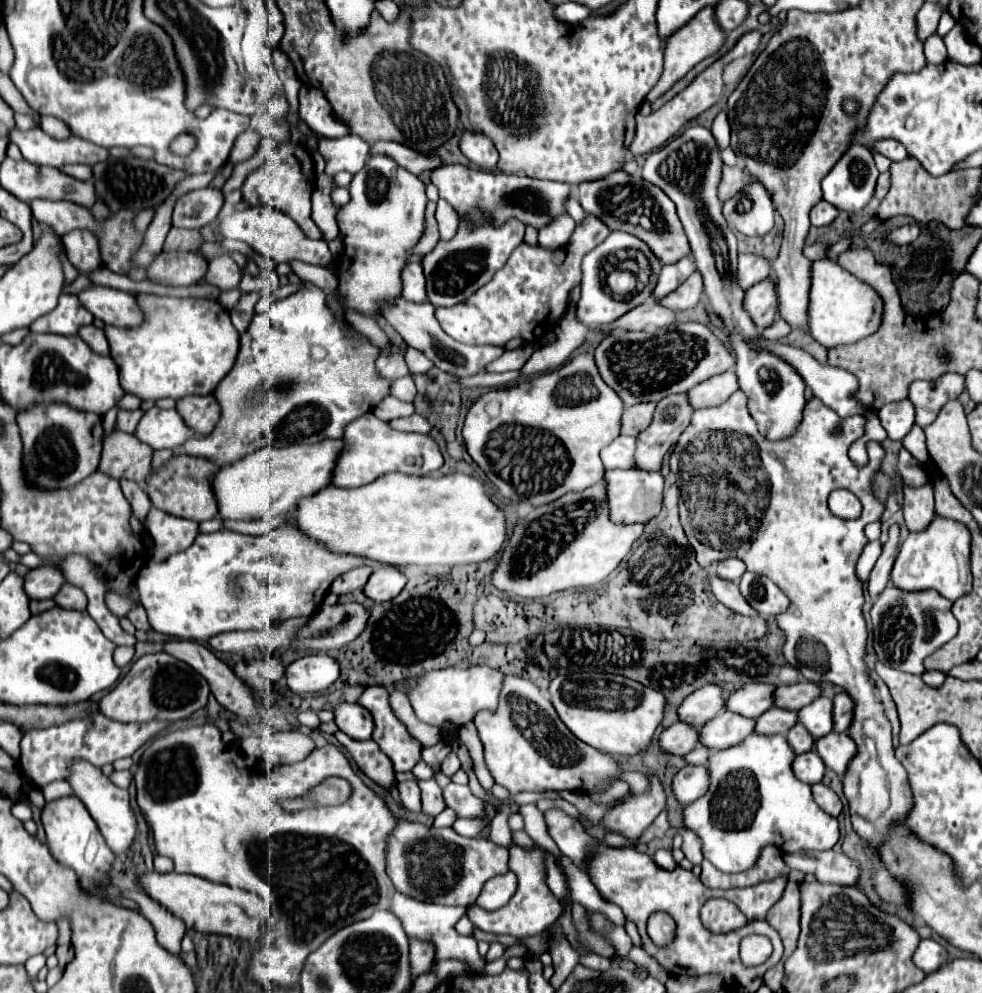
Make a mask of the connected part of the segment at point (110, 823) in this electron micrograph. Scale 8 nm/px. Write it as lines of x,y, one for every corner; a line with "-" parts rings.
81,763
81,767
77,767
77,775
73,775
73,779
67,781
75,789
75,795
87,807
95,823
99,825
99,831
103,833
105,843
111,847
111,851
115,855
125,853
137,835
137,819
129,803
129,793
125,789
115,787
101,771
97,771
97,767
85,767
85,763

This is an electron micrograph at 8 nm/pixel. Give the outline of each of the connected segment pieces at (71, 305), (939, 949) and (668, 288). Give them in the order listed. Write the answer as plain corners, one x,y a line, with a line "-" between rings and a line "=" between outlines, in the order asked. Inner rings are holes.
61,295
59,305
49,311
47,315
39,317
33,325
31,331
37,333
59,333
59,335
77,335
83,325
89,325
93,321
93,315
85,311
75,295
=
923,939
913,955
913,961
917,963
917,967
921,967
927,973
937,971
939,967
943,967
949,961
949,953
945,951
943,945
939,945
933,939
=
689,255
689,259
681,259
681,263
675,265
663,265
659,281
653,289
653,299
663,299
667,297
671,291
675,291
691,273
695,271
695,263
693,257

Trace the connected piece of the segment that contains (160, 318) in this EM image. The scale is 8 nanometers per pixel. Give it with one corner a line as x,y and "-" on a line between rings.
135,293
143,311
143,323
131,329
105,325
105,337
111,345
111,357
123,371
123,389
141,399
185,395
209,395
219,381
231,371
237,351
239,333
229,313
215,299
167,297
153,293

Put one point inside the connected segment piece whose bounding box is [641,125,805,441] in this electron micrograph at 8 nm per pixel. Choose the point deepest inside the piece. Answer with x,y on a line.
688,169

